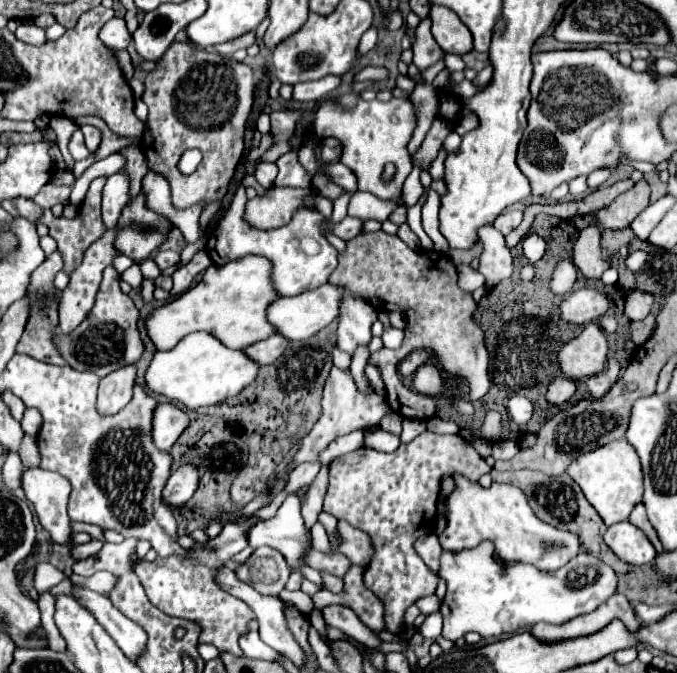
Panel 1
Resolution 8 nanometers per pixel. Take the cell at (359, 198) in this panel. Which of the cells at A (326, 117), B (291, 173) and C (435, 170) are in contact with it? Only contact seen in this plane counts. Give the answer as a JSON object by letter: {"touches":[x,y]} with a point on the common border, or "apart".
{"A":{"touches":[377,197]},"B":"apart","C":"apart"}

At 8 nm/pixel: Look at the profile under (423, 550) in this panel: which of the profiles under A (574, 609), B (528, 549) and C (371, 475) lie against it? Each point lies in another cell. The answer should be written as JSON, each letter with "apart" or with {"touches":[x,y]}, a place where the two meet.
{"A":{"touches":[438,561]},"B":{"touches":[439,543]},"C":{"touches":[420,556]}}

